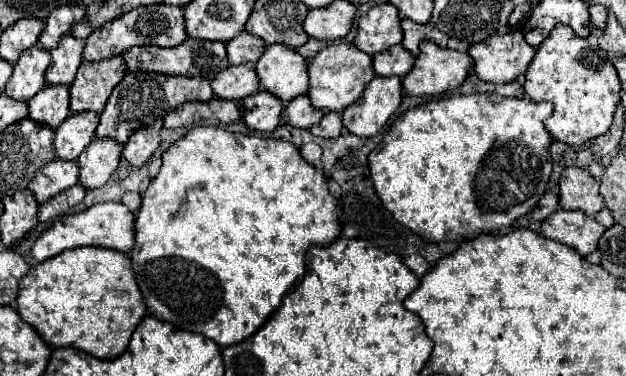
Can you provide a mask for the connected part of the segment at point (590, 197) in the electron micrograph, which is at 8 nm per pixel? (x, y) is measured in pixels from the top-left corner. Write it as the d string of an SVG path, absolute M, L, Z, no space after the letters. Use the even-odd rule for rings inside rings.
M566 168L560 176L560 206L564 210L584 210L594 216L604 208L598 182L584 168Z

